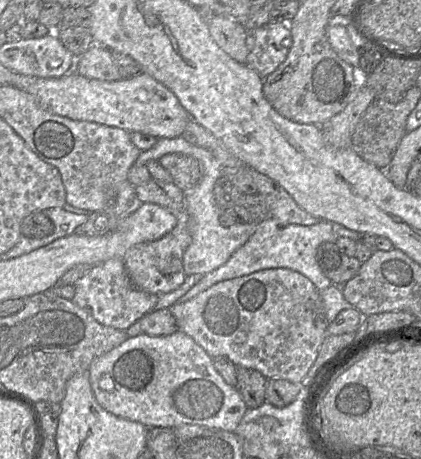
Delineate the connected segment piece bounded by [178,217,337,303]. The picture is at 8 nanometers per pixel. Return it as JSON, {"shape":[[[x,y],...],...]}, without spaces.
{"shape":[[[271,217],[257,223],[256,230],[249,240],[236,250],[224,265],[203,275],[201,280],[178,300],[178,303],[194,298],[218,282],[274,268],[288,268],[296,271],[307,277],[318,290],[323,290],[332,285],[332,282],[321,271],[316,260],[316,251],[320,244],[335,242],[336,239],[337,234],[333,222],[321,221],[314,225],[304,226],[285,223]]]}

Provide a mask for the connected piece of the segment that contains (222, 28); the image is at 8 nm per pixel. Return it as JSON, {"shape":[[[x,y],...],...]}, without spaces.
{"shape":[[[215,15],[208,25],[216,44],[231,58],[246,64],[249,50],[246,45],[247,30],[243,24],[228,15]]]}

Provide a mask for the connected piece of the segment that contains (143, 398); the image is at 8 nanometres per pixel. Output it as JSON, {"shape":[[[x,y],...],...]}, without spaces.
{"shape":[[[177,330],[174,334],[167,336],[150,336],[141,333],[137,336],[129,337],[119,346],[94,359],[87,371],[94,397],[102,408],[120,418],[141,423],[147,429],[169,427],[176,428],[180,425],[192,424],[206,426],[211,429],[234,432],[248,409],[237,388],[227,384],[223,377],[217,372],[214,366],[214,361],[207,352],[198,345],[193,338],[179,330]]]}

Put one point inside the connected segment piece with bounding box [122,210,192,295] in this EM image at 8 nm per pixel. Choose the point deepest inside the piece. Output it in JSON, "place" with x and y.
{"place":[156,267]}

